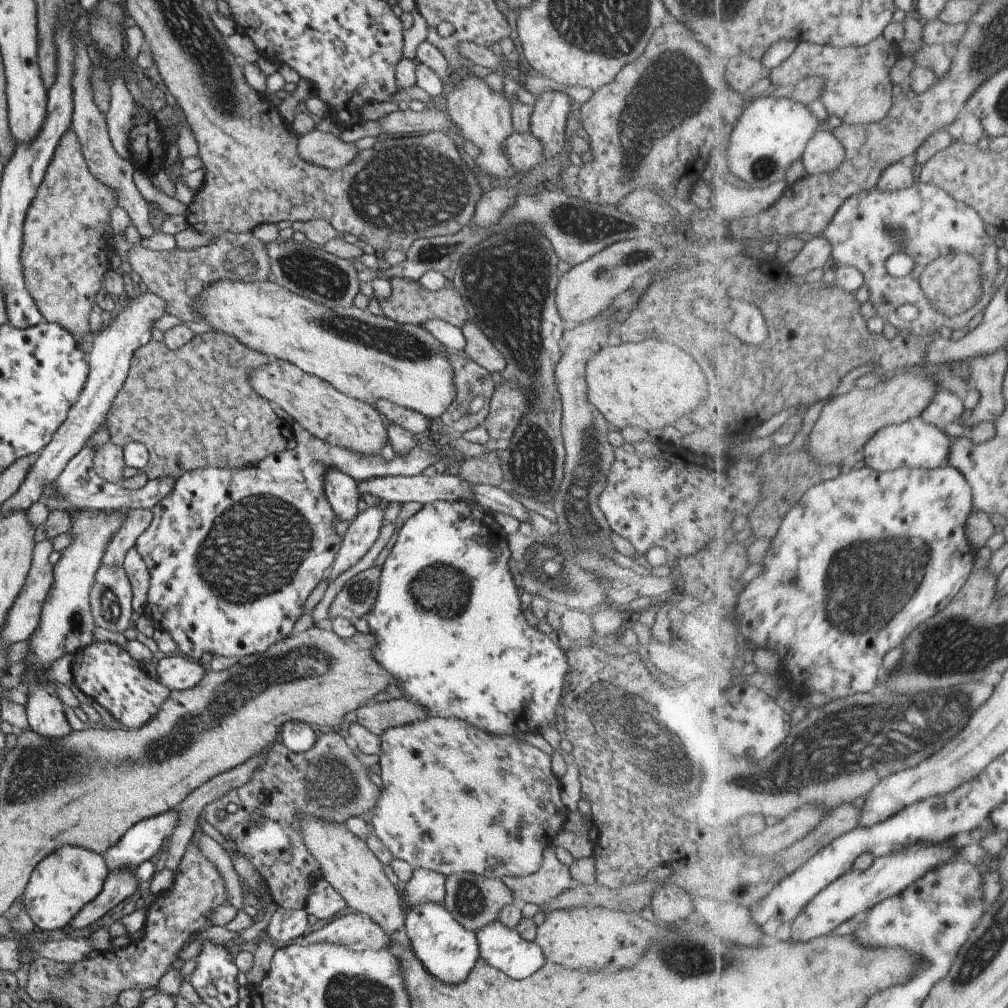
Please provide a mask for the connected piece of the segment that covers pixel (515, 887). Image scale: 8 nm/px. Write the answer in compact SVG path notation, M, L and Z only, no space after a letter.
M550 843L543 852L540 870L530 876L505 876L501 879L513 894L526 904L543 905L556 898L562 890L562 862L556 857L556 846Z

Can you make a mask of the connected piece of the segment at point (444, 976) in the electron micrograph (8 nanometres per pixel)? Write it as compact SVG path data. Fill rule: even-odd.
M418 904L405 911L405 929L414 956L432 976L444 984L462 984L474 970L480 957L476 933L466 930L452 918L443 904Z

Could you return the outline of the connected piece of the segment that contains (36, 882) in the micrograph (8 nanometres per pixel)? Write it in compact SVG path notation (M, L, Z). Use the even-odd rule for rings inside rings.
M64 845L36 865L23 892L23 905L39 929L64 929L86 904L102 892L108 875L103 855L79 846Z

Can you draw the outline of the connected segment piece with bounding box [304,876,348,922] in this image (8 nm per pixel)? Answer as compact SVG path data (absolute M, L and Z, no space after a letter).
M320 876L310 884L305 911L322 922L329 921L348 910L345 900Z

